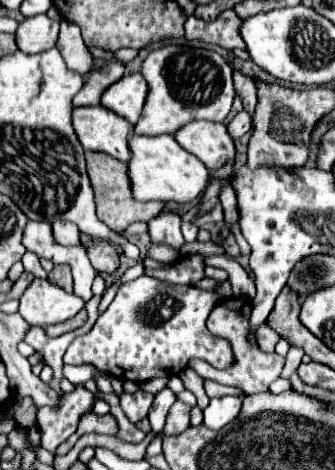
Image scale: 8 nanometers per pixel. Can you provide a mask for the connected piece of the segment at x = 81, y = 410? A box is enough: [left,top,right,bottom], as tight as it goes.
[38,385,92,453]

